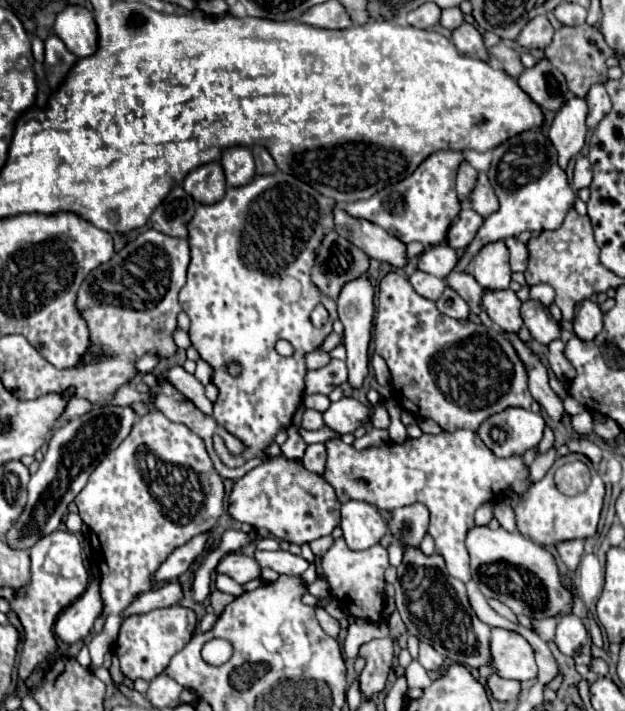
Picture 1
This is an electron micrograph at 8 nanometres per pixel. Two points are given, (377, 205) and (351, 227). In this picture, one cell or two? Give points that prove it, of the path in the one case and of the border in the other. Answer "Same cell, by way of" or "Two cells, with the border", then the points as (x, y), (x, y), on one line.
Two cells, with the border (341, 205), (350, 216), (377, 224), (380, 228), (384, 228), (386, 232), (397, 236), (400, 240), (404, 241), (404, 244), (407, 244)

